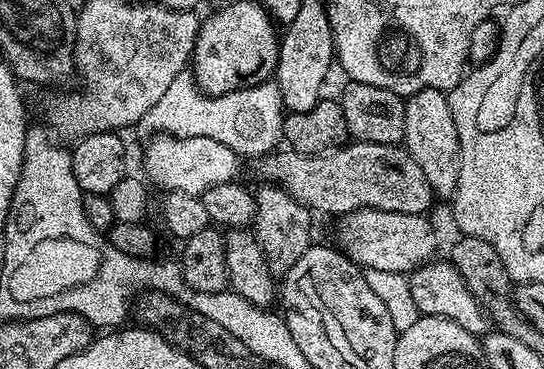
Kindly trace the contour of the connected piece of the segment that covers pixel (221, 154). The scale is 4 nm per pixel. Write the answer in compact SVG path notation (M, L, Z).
M159 133L151 136L149 140L146 145L145 176L151 182L154 180L162 191L175 189L188 191L188 195L201 195L208 187L216 187L216 183L228 183L239 176L239 154L224 147L224 143L216 143L216 139L170 137L166 133Z

